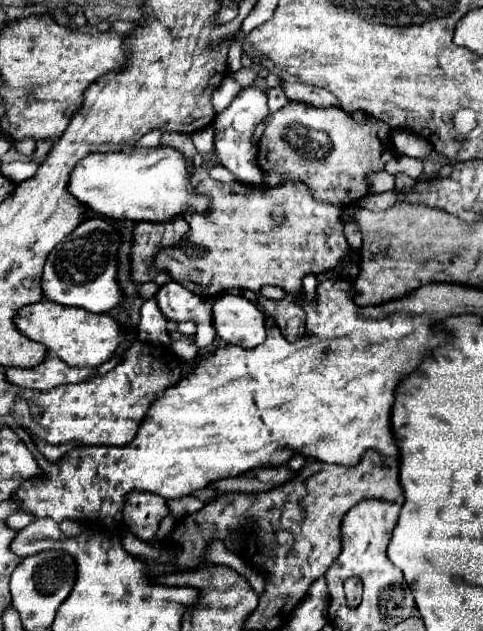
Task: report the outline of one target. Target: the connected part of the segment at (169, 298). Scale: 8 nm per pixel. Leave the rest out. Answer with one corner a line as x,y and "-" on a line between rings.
167,282
155,294
157,306
167,320
175,322
193,322
199,330
199,340
195,340
197,348
205,348
215,340
211,304
213,300
203,300
183,288
177,282

